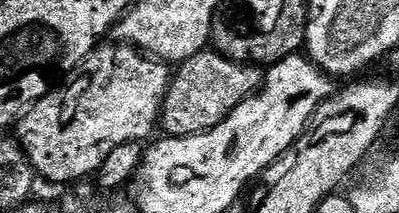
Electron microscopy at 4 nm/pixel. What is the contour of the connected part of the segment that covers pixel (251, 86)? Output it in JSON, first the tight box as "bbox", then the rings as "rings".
{"bbox":[160,51,263,137],"rings":[[[202,51],[180,62],[172,74],[165,101],[161,104],[160,128],[171,137],[190,137],[214,129],[239,103],[258,92],[263,85],[263,73],[256,65],[242,65],[222,57],[216,51]]]}

